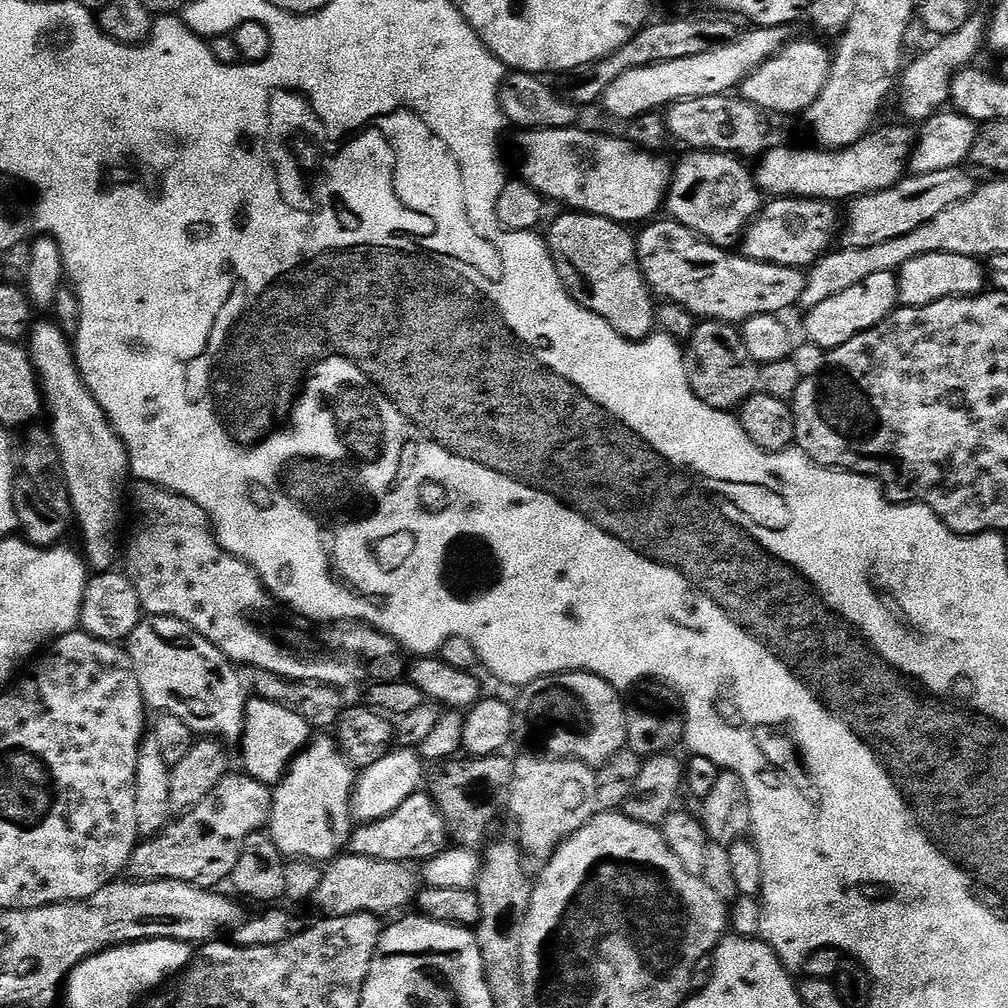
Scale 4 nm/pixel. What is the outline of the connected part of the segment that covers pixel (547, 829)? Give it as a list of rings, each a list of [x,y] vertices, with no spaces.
[[[540,756],[515,757],[512,766],[514,782],[506,812],[516,819],[516,828],[520,831],[520,851],[529,861],[537,860],[537,865],[543,866],[563,840],[569,840],[596,817],[600,804],[599,782],[593,765]]]

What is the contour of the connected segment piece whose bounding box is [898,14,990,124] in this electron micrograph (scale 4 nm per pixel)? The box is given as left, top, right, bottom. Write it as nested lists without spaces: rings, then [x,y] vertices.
[[[969,15],[966,26],[954,30],[954,34],[941,36],[929,52],[924,52],[912,65],[905,67],[898,77],[900,108],[911,123],[921,124],[941,111],[951,99],[952,80],[969,67],[980,51],[985,51],[988,38],[989,17]]]

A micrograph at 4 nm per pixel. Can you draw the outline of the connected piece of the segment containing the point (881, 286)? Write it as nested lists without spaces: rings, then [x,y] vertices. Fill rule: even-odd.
[[[896,272],[870,274],[866,282],[858,282],[858,286],[850,286],[850,290],[842,290],[842,294],[834,294],[826,302],[809,309],[804,320],[804,332],[807,343],[825,350],[842,346],[842,342],[850,342],[858,334],[878,326],[886,317],[891,316],[900,304]]]

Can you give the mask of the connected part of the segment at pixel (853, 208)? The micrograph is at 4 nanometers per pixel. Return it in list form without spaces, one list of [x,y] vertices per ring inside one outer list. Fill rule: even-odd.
[[[963,167],[950,170],[934,170],[934,174],[908,174],[894,186],[882,192],[875,192],[870,196],[858,196],[847,205],[848,216],[842,220],[842,241],[845,248],[865,248],[866,246],[882,246],[882,242],[891,242],[894,238],[902,238],[904,234],[910,234],[930,222],[930,218],[942,214],[942,210],[950,206],[958,206],[958,202],[966,202],[978,187],[978,181],[970,173],[964,172]]]

